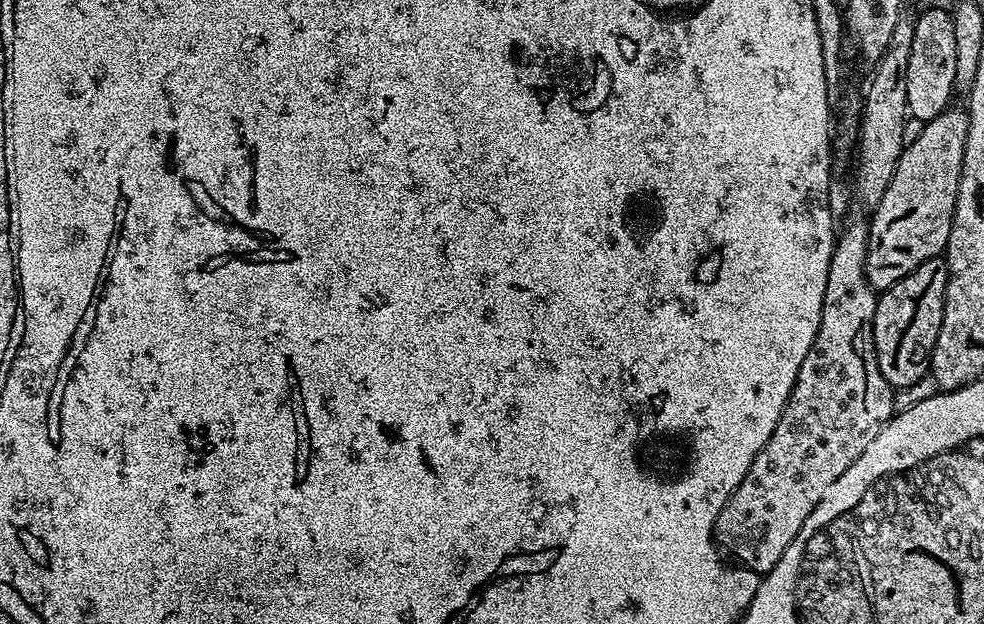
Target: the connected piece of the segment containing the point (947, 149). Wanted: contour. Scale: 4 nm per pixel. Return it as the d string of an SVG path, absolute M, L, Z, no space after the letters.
M963 107L937 111L936 117L924 121L922 134L914 142L904 145L902 158L898 158L898 170L882 194L882 202L870 214L868 225L868 249L866 250L866 278L870 286L883 290L894 286L906 274L910 274L922 262L937 259L947 249L950 230L954 222L954 210L958 202L958 182L962 174L962 158L968 137L968 114Z

